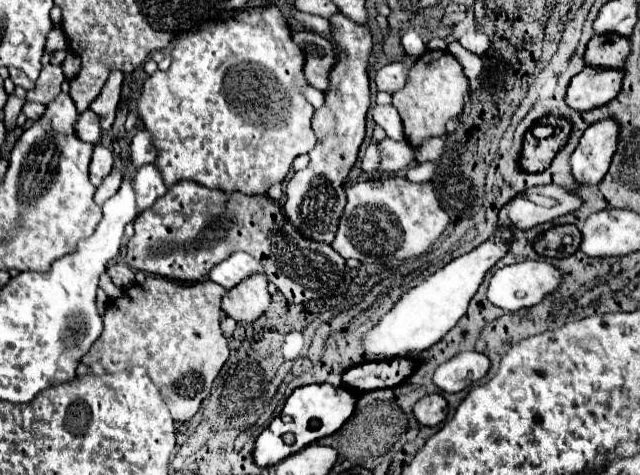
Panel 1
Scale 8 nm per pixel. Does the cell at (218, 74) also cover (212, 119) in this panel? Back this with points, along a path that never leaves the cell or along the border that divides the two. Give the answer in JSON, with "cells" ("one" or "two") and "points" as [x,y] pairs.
{"cells":"one","points":[[199,102]]}

